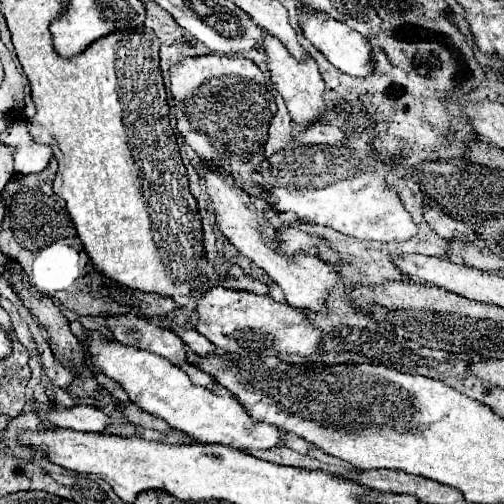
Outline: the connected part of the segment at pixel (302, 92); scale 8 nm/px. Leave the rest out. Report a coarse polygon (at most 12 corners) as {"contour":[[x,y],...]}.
{"contour":[[261,28],[257,48],[293,122],[325,114],[325,82],[313,58],[297,60]]}

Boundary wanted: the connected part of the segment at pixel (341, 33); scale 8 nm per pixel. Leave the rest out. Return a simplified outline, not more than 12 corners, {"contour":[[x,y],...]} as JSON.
{"contour":[[301,6],[303,36],[341,72],[373,72],[369,42]]}

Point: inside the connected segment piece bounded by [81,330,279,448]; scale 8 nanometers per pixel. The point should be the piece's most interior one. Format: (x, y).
(161, 388)

